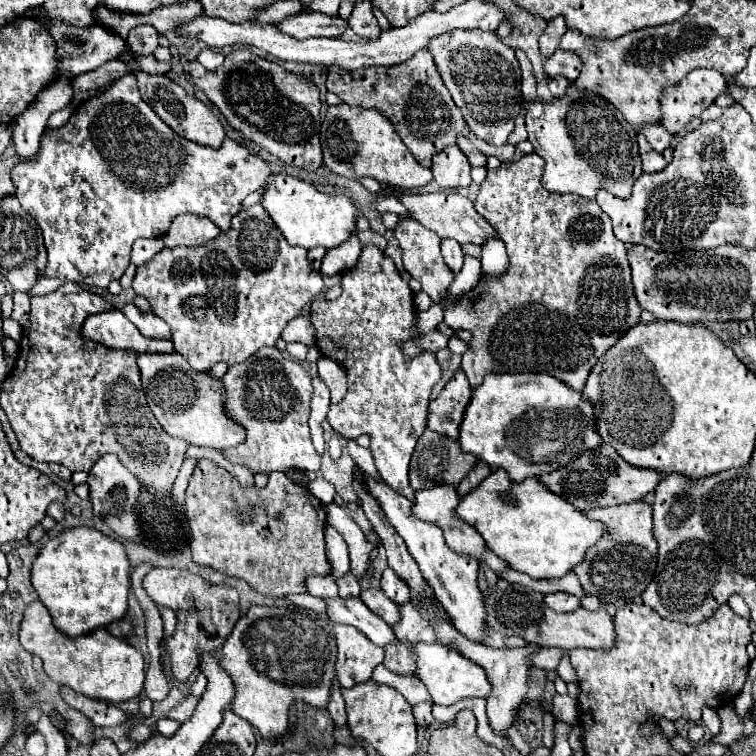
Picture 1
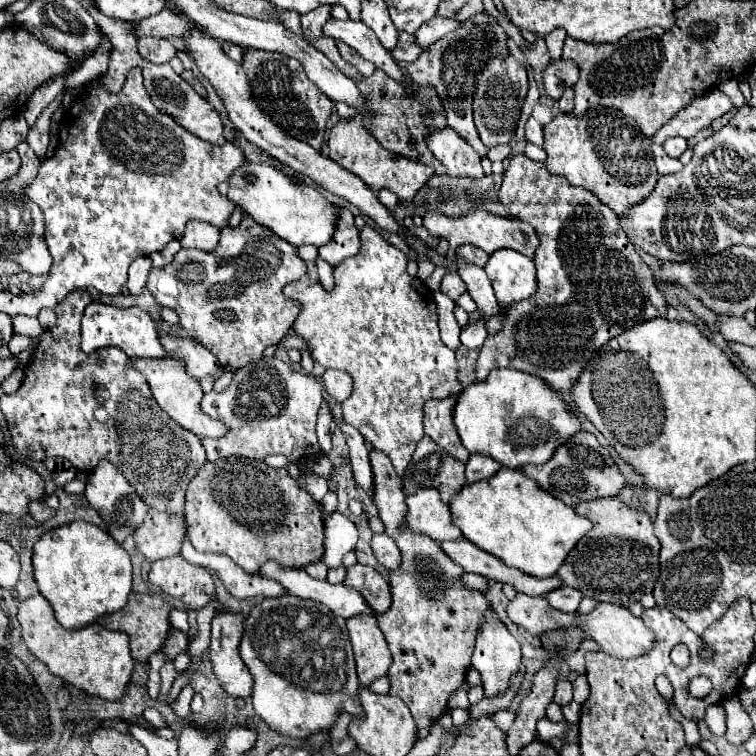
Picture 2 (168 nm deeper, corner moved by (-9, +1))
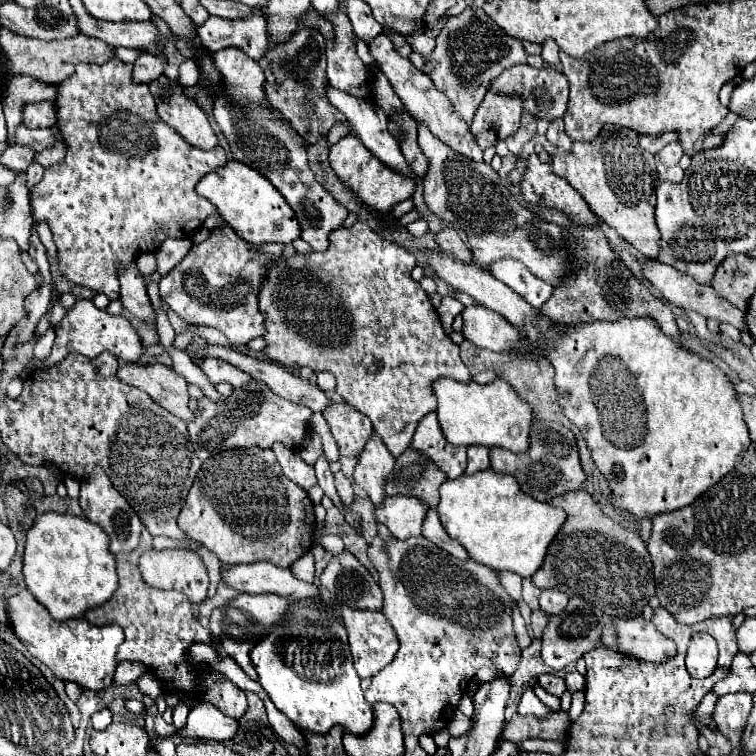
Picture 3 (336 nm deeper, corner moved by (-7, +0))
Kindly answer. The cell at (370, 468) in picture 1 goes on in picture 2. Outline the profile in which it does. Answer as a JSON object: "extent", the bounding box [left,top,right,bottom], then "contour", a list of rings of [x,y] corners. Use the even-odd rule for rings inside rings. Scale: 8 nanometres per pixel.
{"extent":[369,449,491,729],"contour":[[[373,449],[369,461],[373,469],[373,503],[377,505],[385,533],[401,551],[399,569],[389,571],[393,603],[387,613],[377,615],[379,627],[385,633],[393,655],[387,673],[391,683],[389,695],[403,699],[417,723],[417,729],[421,729],[433,725],[443,713],[447,713],[451,693],[463,685],[471,667],[479,621],[485,619],[491,603],[481,591],[463,585],[463,567],[453,563],[441,547],[431,541],[431,537],[399,531],[399,523],[407,509],[405,493],[401,491],[401,477],[395,473],[383,451]]]}

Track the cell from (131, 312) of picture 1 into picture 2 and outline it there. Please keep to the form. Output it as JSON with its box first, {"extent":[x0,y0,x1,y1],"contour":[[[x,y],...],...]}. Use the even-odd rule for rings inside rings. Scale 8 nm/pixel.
{"extent":[159,337,221,381],"contour":[[[159,337],[159,339],[165,353],[177,361],[183,361],[187,365],[185,367],[187,375],[191,375],[197,381],[213,377],[221,369],[217,357],[201,345],[195,345],[191,341],[171,341],[171,337]]]}

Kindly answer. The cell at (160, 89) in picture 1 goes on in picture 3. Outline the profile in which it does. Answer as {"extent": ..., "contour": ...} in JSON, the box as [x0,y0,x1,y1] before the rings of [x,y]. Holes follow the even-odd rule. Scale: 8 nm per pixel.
{"extent":[149,74,219,150],"contour":[[[165,74],[157,82],[149,82],[149,90],[157,102],[157,114],[163,122],[173,126],[185,140],[203,150],[213,150],[219,140],[197,102],[185,96],[177,82],[171,82]]]}

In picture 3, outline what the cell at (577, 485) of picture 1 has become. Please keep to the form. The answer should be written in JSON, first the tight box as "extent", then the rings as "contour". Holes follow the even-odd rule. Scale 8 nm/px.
{"extent":[489,420,587,502],"contour":[[[533,420],[531,448],[527,454],[513,454],[503,448],[493,448],[489,456],[491,456],[491,468],[495,472],[515,476],[519,480],[521,490],[541,502],[549,502],[555,496],[581,490],[587,482],[587,476],[579,460],[579,448],[575,442],[575,434],[557,422]]]}

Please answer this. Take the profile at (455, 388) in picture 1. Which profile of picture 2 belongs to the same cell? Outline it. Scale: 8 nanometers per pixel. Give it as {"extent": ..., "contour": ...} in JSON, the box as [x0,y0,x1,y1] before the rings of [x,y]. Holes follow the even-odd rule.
{"extent":[423,397,469,463],"contour":[[[455,397],[429,399],[423,405],[423,411],[425,411],[423,429],[425,429],[425,435],[429,435],[451,457],[455,457],[461,463],[467,463],[469,451],[463,449],[463,443],[459,441],[459,435],[455,433],[455,425],[451,421],[451,405],[453,403],[455,403]]]}

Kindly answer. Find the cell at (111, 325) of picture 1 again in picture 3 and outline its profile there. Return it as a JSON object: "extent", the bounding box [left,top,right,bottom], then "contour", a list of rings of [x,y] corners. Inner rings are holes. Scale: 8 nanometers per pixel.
{"extent":[49,300,145,362],"contour":[[[77,300],[75,306],[65,314],[61,324],[55,328],[55,332],[57,332],[57,338],[55,338],[49,362],[61,362],[69,352],[79,352],[87,358],[95,358],[105,350],[115,354],[123,362],[137,362],[145,350],[139,332],[133,328],[133,324],[125,316],[111,316],[105,310],[95,308],[91,300]]]}

